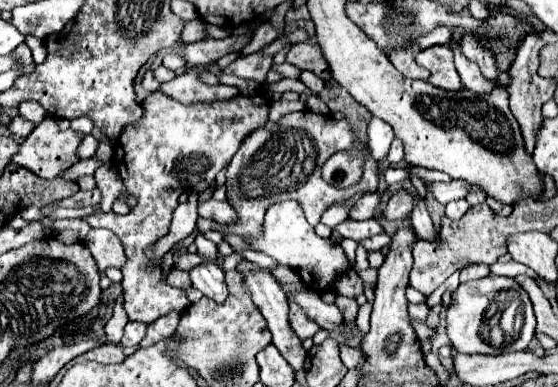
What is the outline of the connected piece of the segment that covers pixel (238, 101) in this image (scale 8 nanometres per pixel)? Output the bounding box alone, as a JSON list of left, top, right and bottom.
[84,91,270,323]

